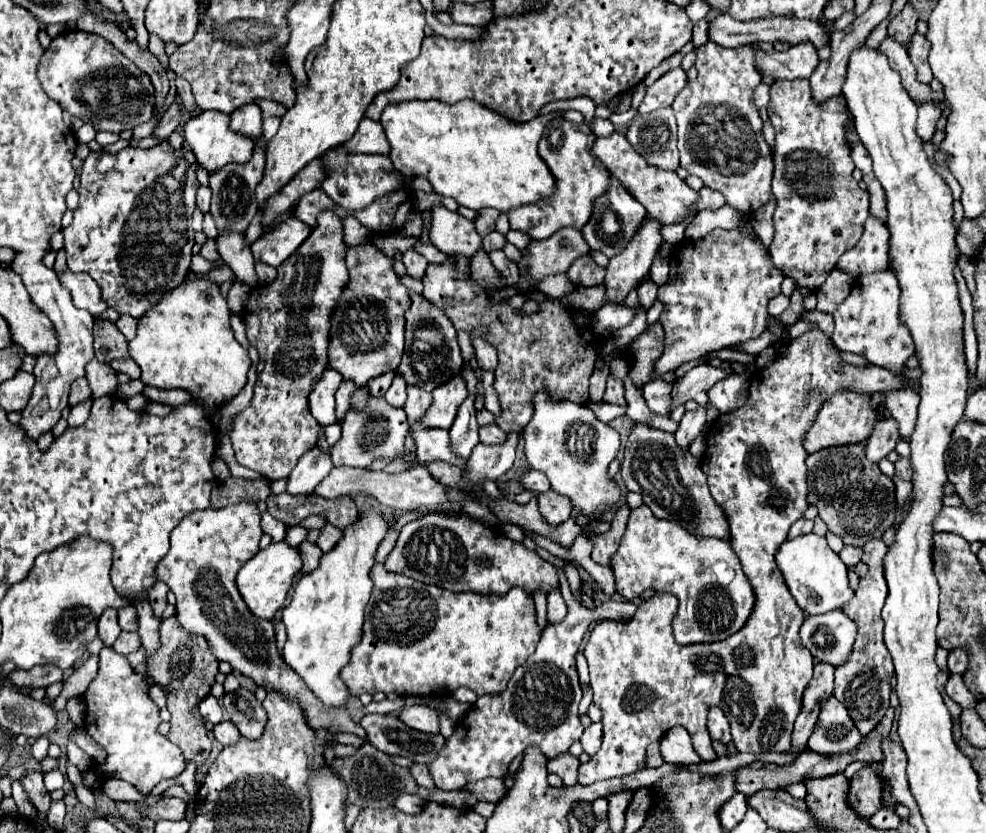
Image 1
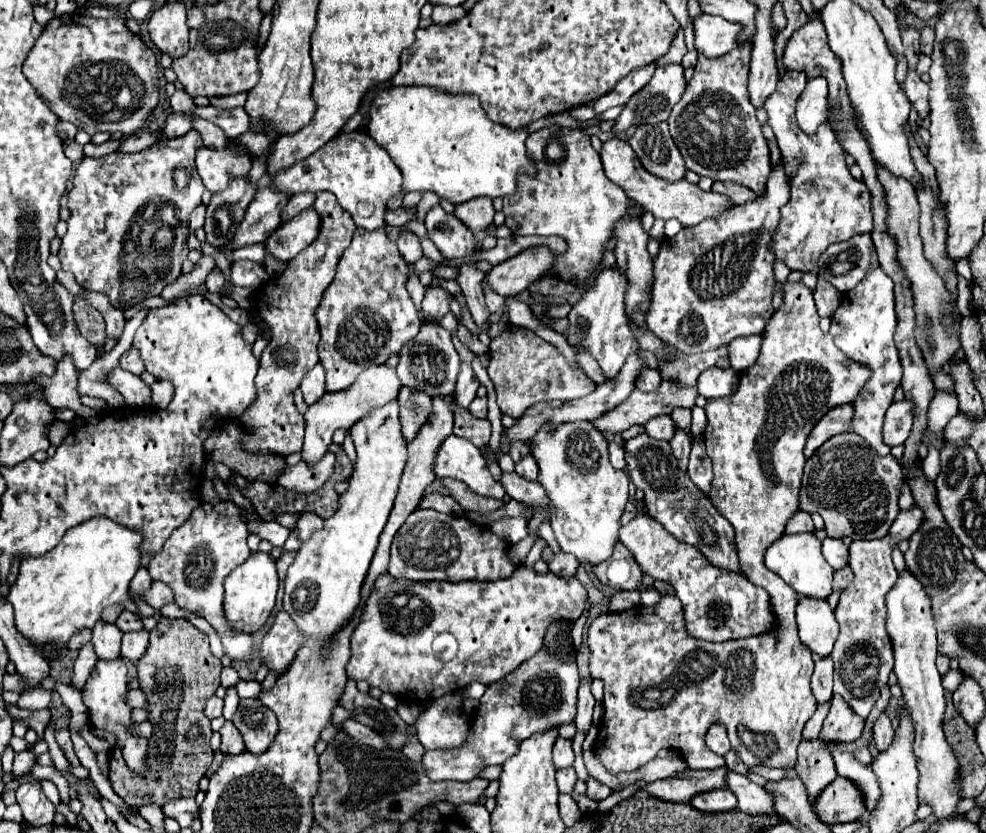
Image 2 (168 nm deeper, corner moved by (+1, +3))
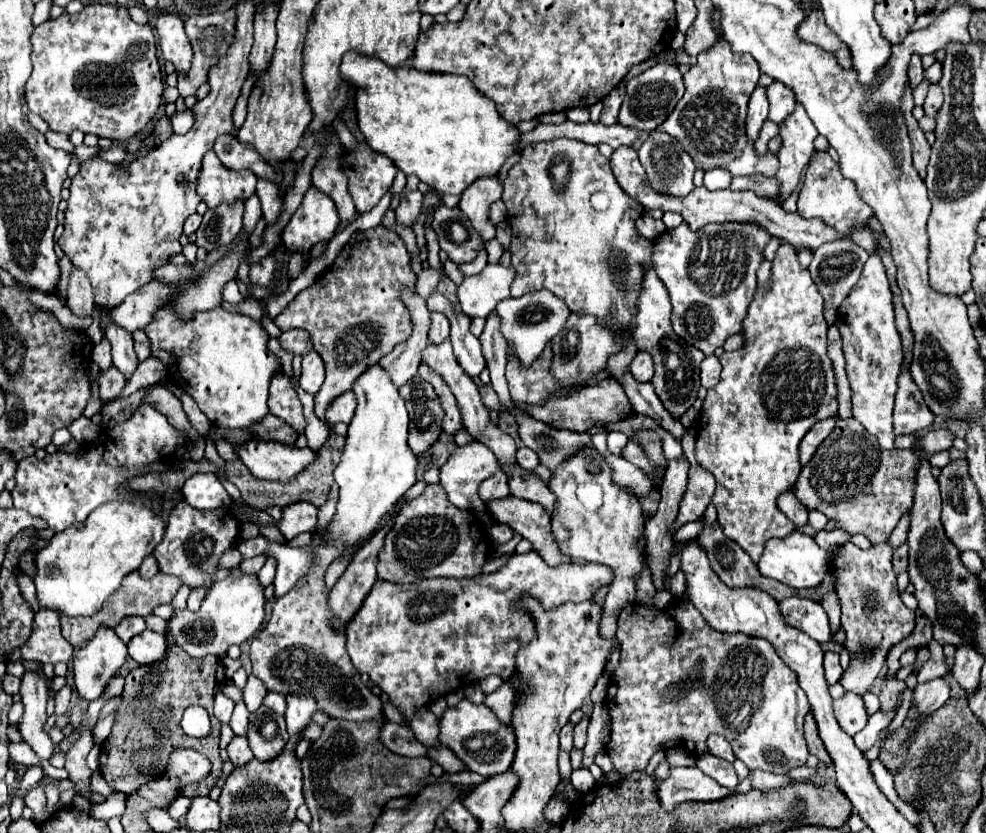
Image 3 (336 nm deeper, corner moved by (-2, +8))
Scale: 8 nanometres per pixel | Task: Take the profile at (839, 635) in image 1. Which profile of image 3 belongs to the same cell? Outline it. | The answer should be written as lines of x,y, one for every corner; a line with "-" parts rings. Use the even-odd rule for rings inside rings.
790,596
790,598
782,598
778,602
778,606
780,606
780,614
782,614
784,622
788,622
788,626
806,632
820,644
830,642
832,630
828,624
828,616
818,602
812,602
808,598
800,598
800,596

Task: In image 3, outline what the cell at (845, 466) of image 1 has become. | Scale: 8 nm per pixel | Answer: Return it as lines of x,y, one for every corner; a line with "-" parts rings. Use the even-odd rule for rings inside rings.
854,418
836,420
832,434
818,446
812,460
802,468
794,494
808,508
838,522
850,534
864,534
872,544
886,542
902,514
914,502
918,458
910,450
884,450
872,434

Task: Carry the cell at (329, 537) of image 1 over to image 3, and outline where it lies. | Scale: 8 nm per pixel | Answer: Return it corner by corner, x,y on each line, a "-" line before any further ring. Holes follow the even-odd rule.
296,502
282,508
282,518
278,522
278,530
286,536
286,540
296,538
300,532
312,532
318,520
318,508
308,502

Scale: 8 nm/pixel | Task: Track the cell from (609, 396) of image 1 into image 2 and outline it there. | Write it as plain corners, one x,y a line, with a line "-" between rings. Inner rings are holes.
617,265
607,267
599,273
595,285
573,305
571,313
567,315
569,317
569,339
567,341
571,345
585,347
597,359
607,381
615,379
625,359
639,349
635,335
631,333
627,325
627,317
625,317
627,289
629,289
627,275
621,269
617,269

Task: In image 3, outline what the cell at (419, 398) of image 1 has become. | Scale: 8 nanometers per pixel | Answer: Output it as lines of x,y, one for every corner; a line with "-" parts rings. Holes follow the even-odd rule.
420,376
412,378
412,382
406,382
400,388
400,394
406,400
406,408
410,412
408,446
414,456
422,456
440,440
444,432
444,408
440,406
440,398
436,396
432,384
422,380

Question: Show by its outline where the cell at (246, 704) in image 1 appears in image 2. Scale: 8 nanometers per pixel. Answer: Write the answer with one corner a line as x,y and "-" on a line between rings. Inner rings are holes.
241,699
233,723
241,731
245,747
255,755
267,751
279,729
273,711
269,711
259,699

